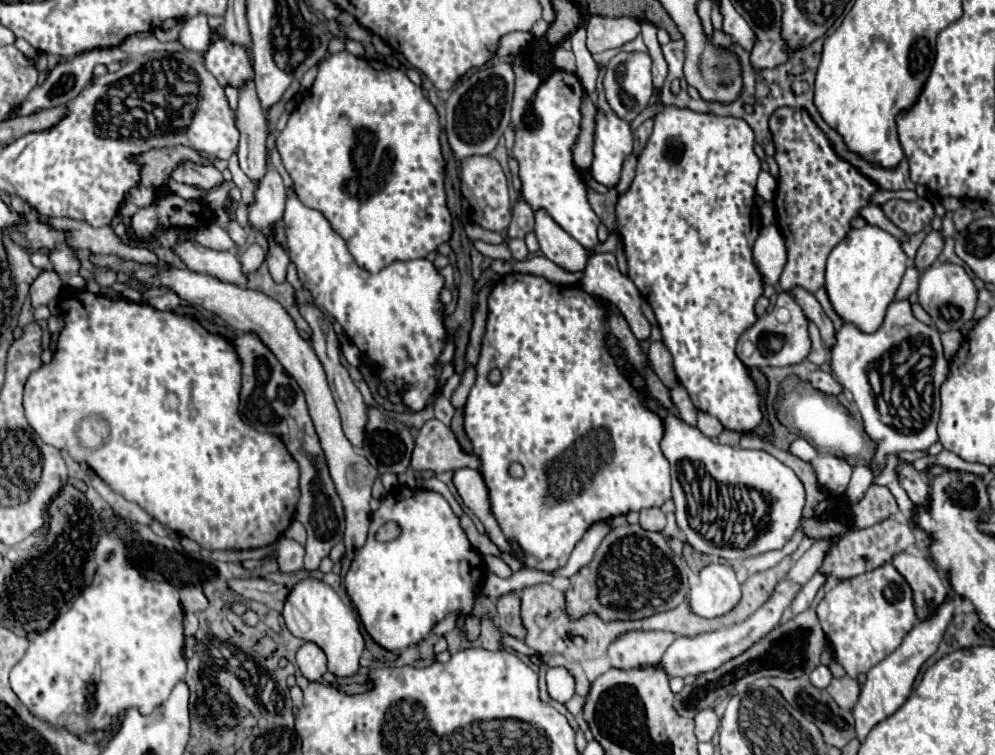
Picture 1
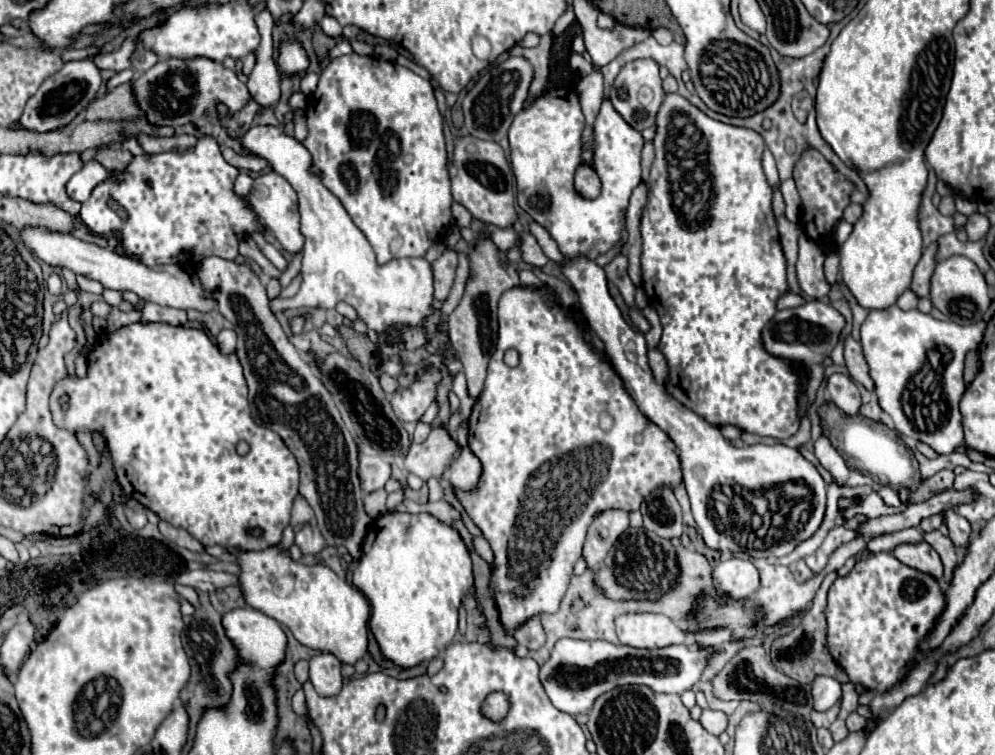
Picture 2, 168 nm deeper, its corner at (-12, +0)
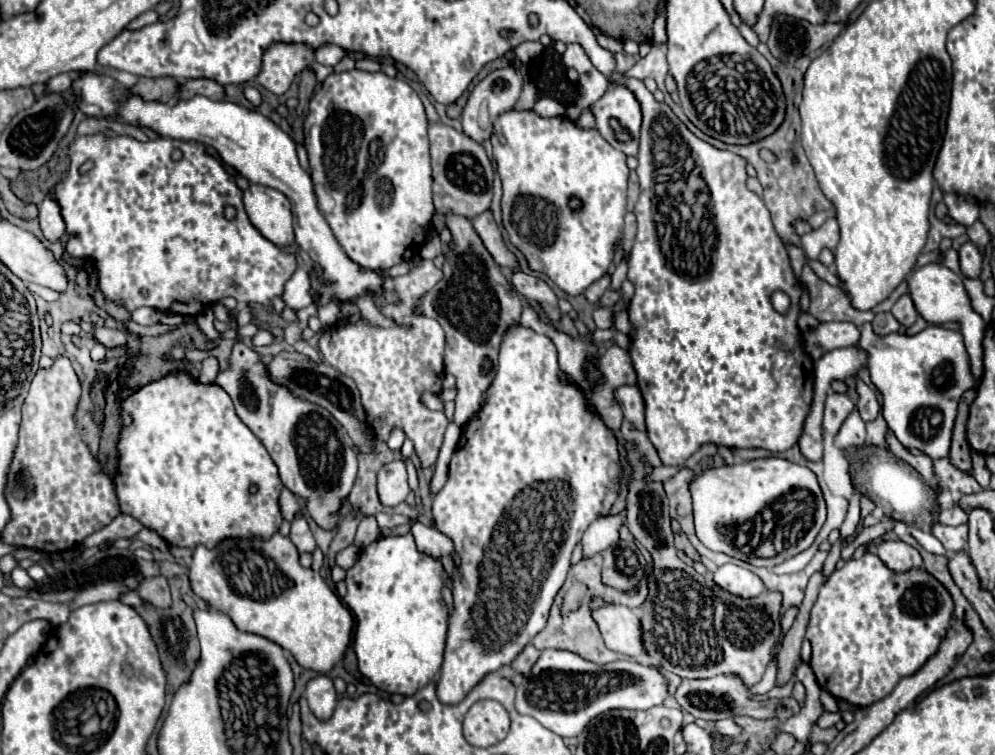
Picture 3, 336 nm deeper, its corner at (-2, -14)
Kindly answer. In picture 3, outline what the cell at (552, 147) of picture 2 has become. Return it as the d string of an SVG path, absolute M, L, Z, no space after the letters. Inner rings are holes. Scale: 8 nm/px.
M512 110L500 116L496 120L492 146L496 170L504 188L502 224L510 236L510 242L526 254L532 270L546 274L558 288L572 296L584 292L594 280L606 274L614 256L614 244L622 238L630 173L626 166L626 154L612 148L596 128L584 130L566 116L542 118L532 110ZM570 196L582 200L582 210L572 212L568 208Z

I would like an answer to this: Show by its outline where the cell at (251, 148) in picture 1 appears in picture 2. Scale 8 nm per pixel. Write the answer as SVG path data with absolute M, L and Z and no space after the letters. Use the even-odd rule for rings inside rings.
M268 10L260 12L256 16L256 24L262 36L262 42L256 50L258 62L252 70L252 74L248 76L248 90L250 96L262 106L274 106L280 100L280 76L276 70L276 64L272 60L272 30L274 30L274 18L270 16Z

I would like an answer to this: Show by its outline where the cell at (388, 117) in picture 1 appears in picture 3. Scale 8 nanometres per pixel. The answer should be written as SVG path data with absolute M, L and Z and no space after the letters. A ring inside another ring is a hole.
M350 70L350 72L332 72L322 86L314 92L312 100L310 100L310 108L304 120L304 146L308 152L308 160L310 160L310 176L314 182L314 192L322 202L322 196L328 198L326 212L324 218L328 220L334 236L338 238L340 246L344 248L344 252L358 262L360 266L366 268L392 268L400 262L406 262L414 252L418 252L418 248L424 244L426 240L426 232L430 228L432 216L434 216L434 202L432 202L432 164L430 164L430 154L428 154L428 118L424 112L424 104L418 98L418 94L402 80L398 78L388 78L382 72L364 72L364 70Z

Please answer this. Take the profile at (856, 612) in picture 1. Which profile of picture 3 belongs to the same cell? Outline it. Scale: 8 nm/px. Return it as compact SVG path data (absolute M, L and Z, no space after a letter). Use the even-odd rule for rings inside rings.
M870 552L858 560L848 560L820 588L806 628L806 638L812 644L810 666L820 688L850 704L872 706L888 696L904 676L914 674L938 650L940 640L950 626L952 610L954 604L948 590L926 570L898 574Z

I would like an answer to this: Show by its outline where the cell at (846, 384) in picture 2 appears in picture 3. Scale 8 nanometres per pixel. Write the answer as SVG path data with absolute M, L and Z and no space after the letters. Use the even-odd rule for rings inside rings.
M830 392L826 396L826 406L824 406L824 428L826 428L826 432L830 432L834 436L852 410L854 410L854 402L846 394Z

